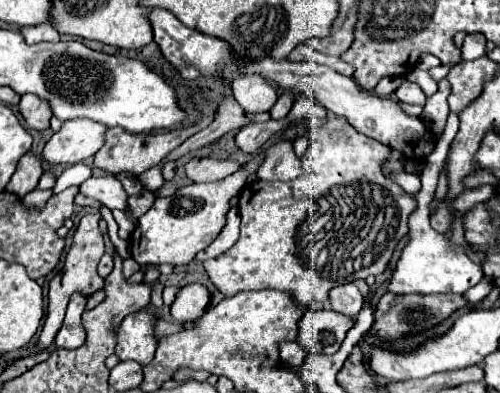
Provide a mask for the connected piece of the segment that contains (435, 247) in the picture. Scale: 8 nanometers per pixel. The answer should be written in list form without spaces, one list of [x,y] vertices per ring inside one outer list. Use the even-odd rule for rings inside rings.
[[[450,112],[444,132],[436,143],[436,150],[426,158],[424,170],[422,170],[422,190],[420,194],[416,194],[418,200],[418,208],[414,210],[414,214],[408,220],[410,226],[410,242],[404,248],[396,272],[390,280],[388,290],[394,294],[410,294],[410,292],[420,292],[420,294],[444,294],[444,292],[454,292],[454,294],[464,294],[468,288],[476,286],[482,280],[482,272],[480,266],[476,262],[472,262],[466,254],[466,250],[462,246],[456,246],[448,240],[446,234],[436,232],[430,226],[430,210],[428,204],[434,198],[434,190],[436,190],[436,182],[438,182],[438,174],[442,170],[442,162],[448,154],[448,148],[455,138],[459,129],[459,117],[454,112]]]

